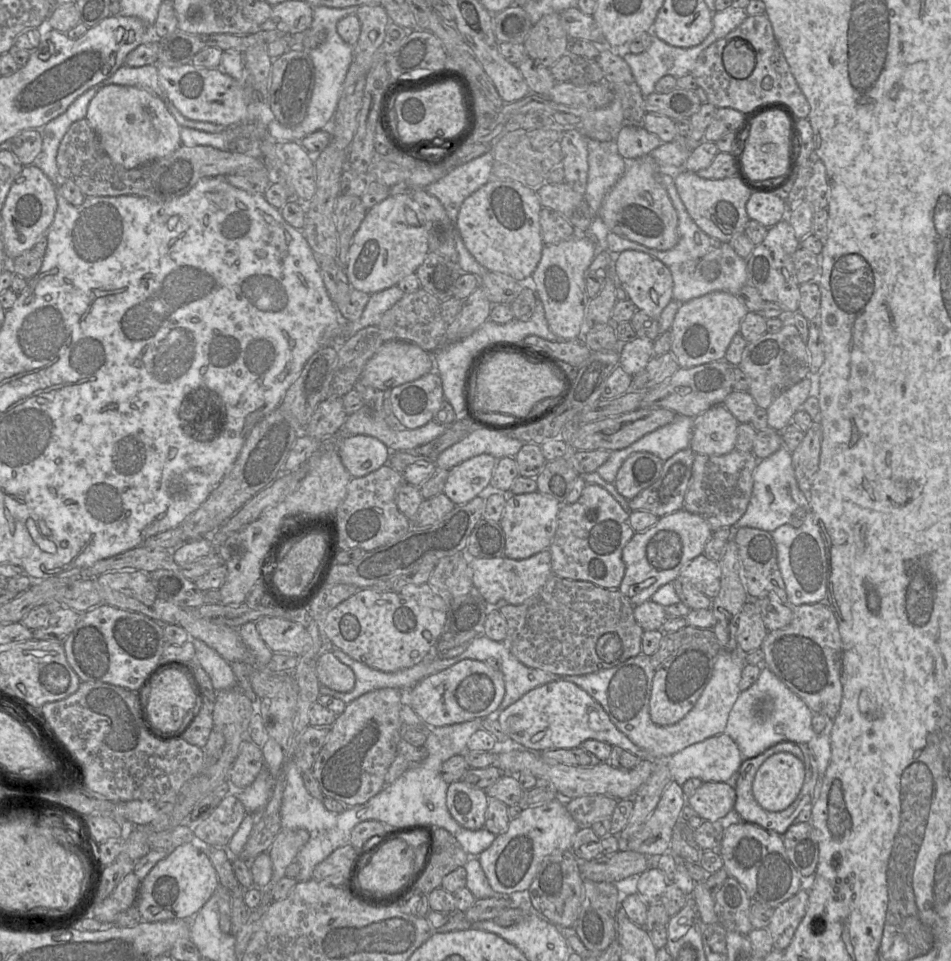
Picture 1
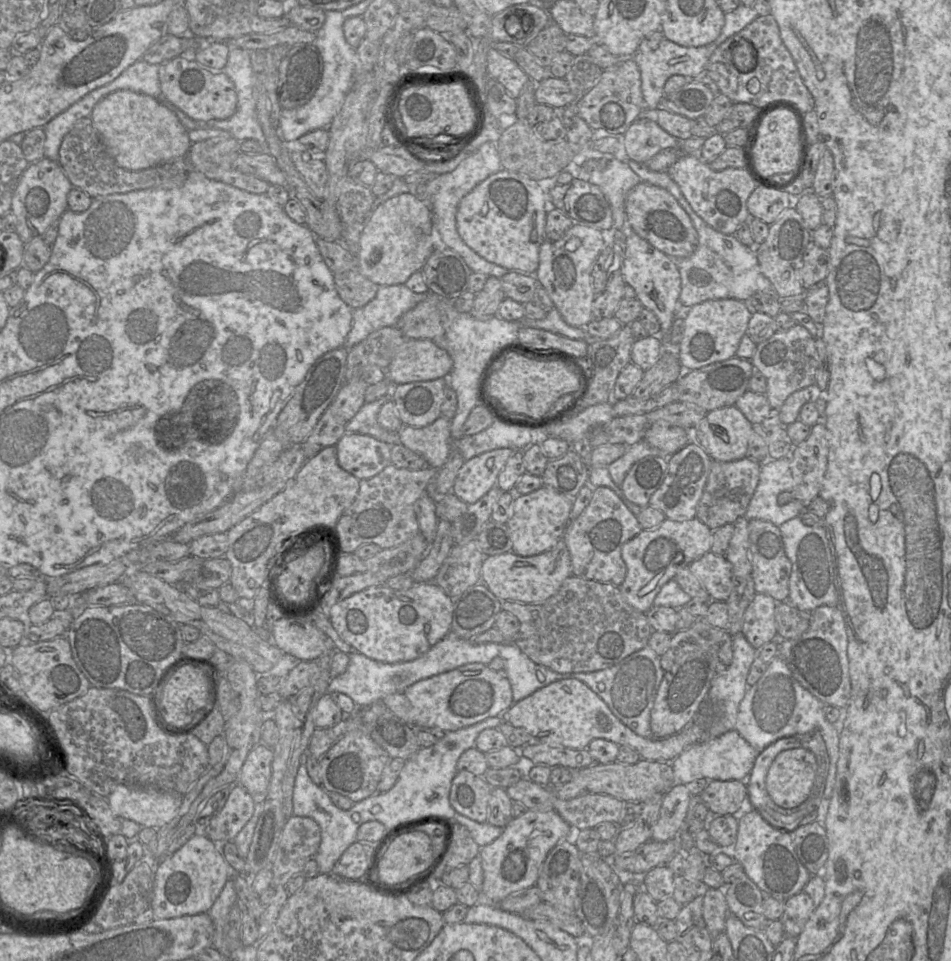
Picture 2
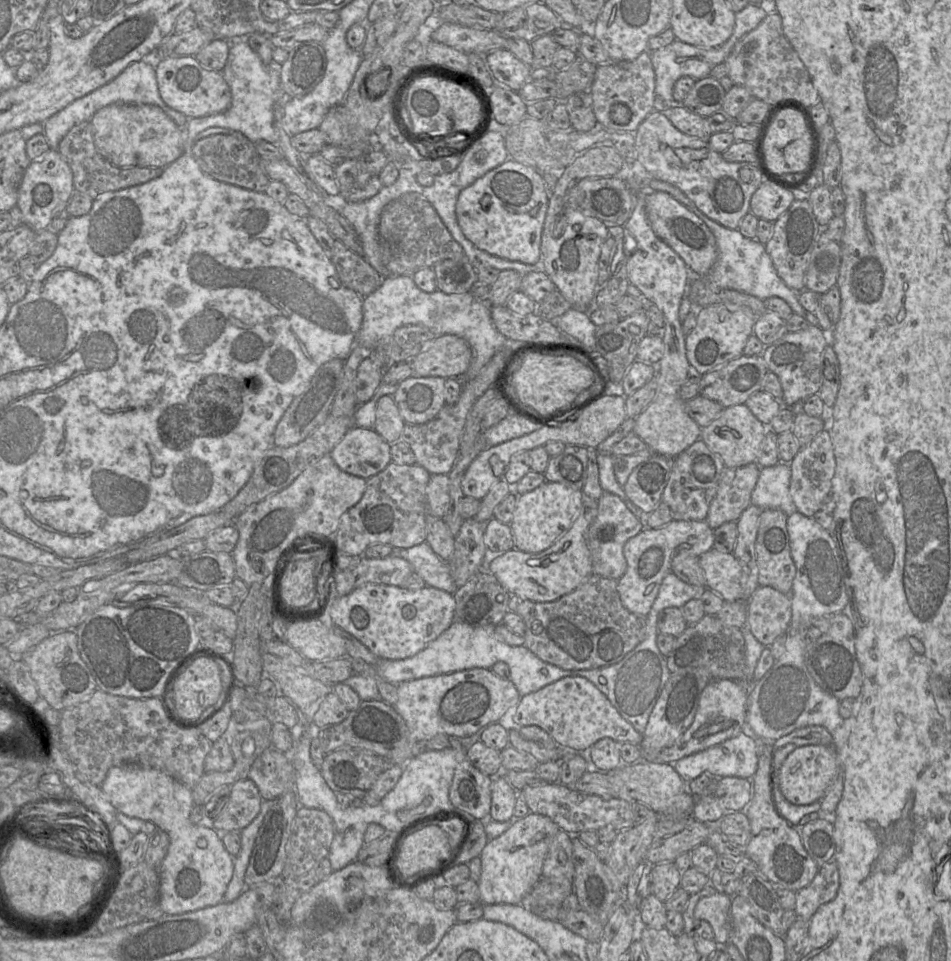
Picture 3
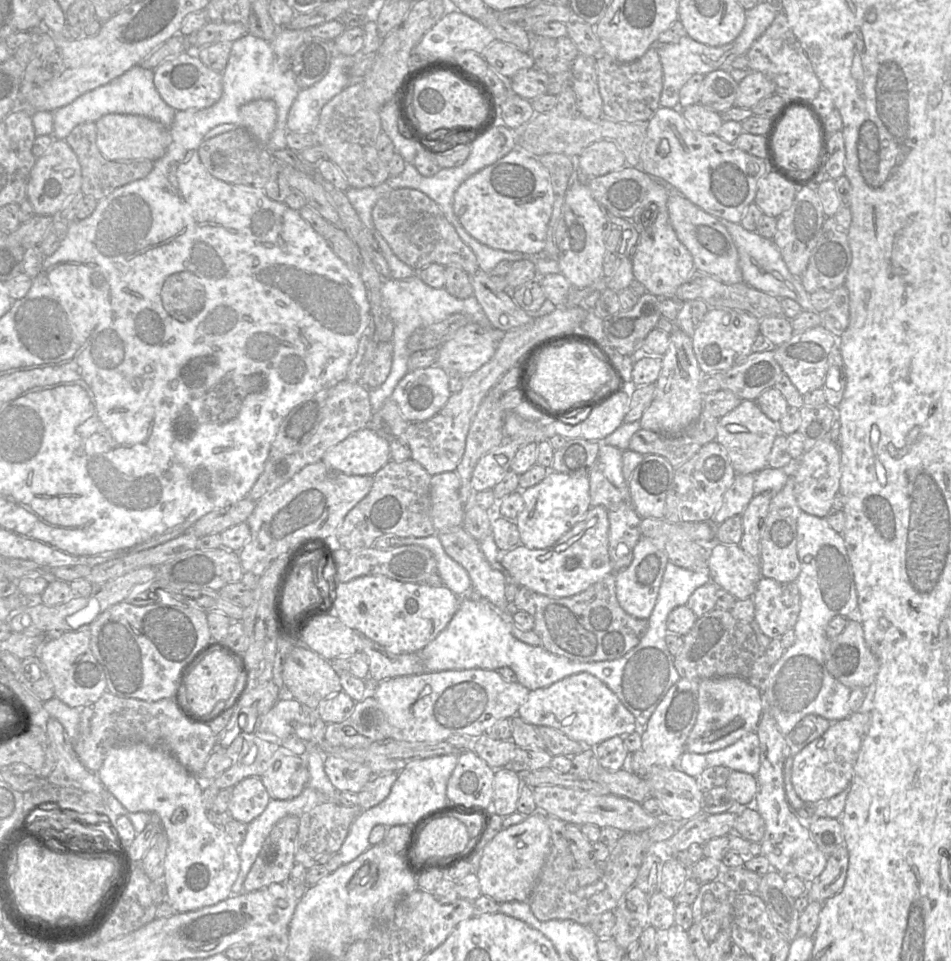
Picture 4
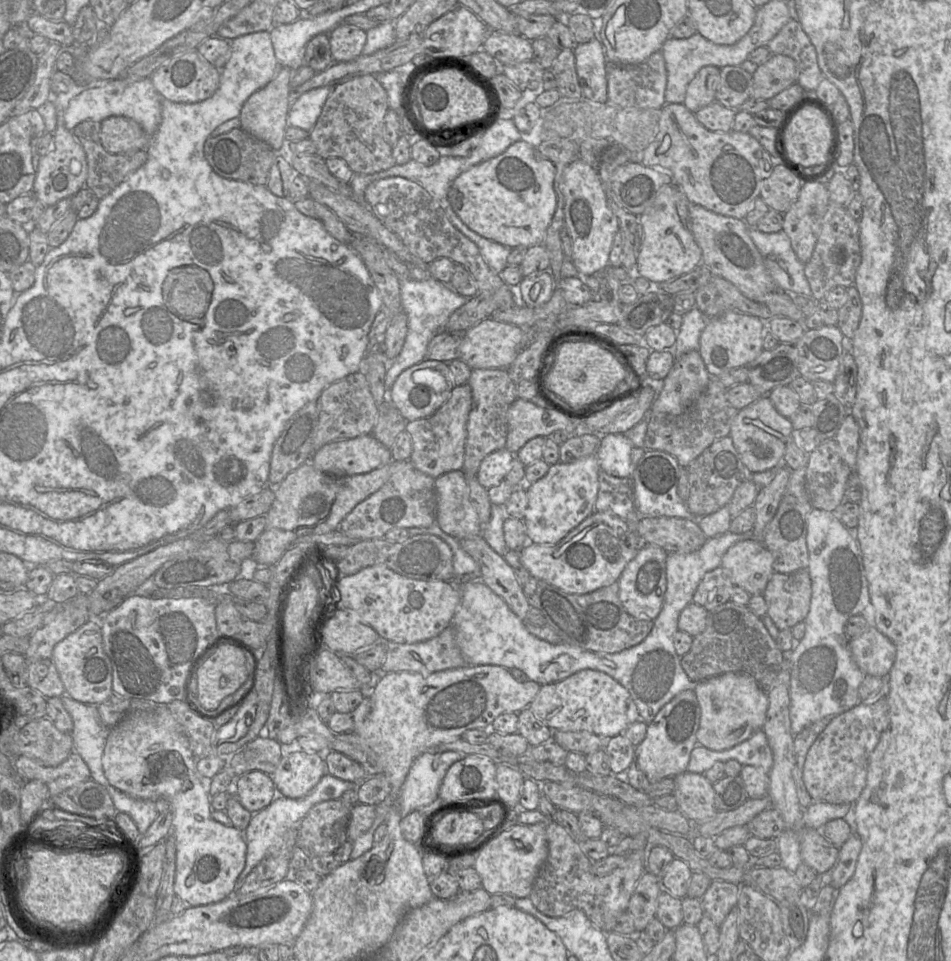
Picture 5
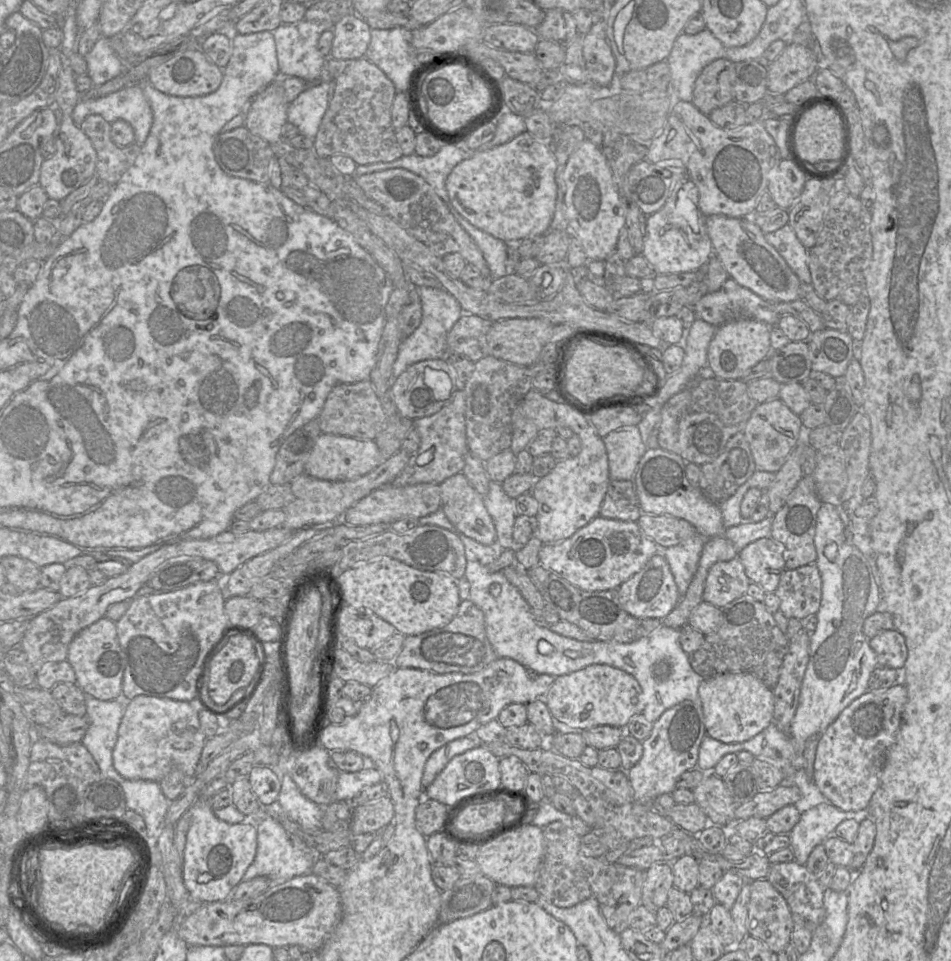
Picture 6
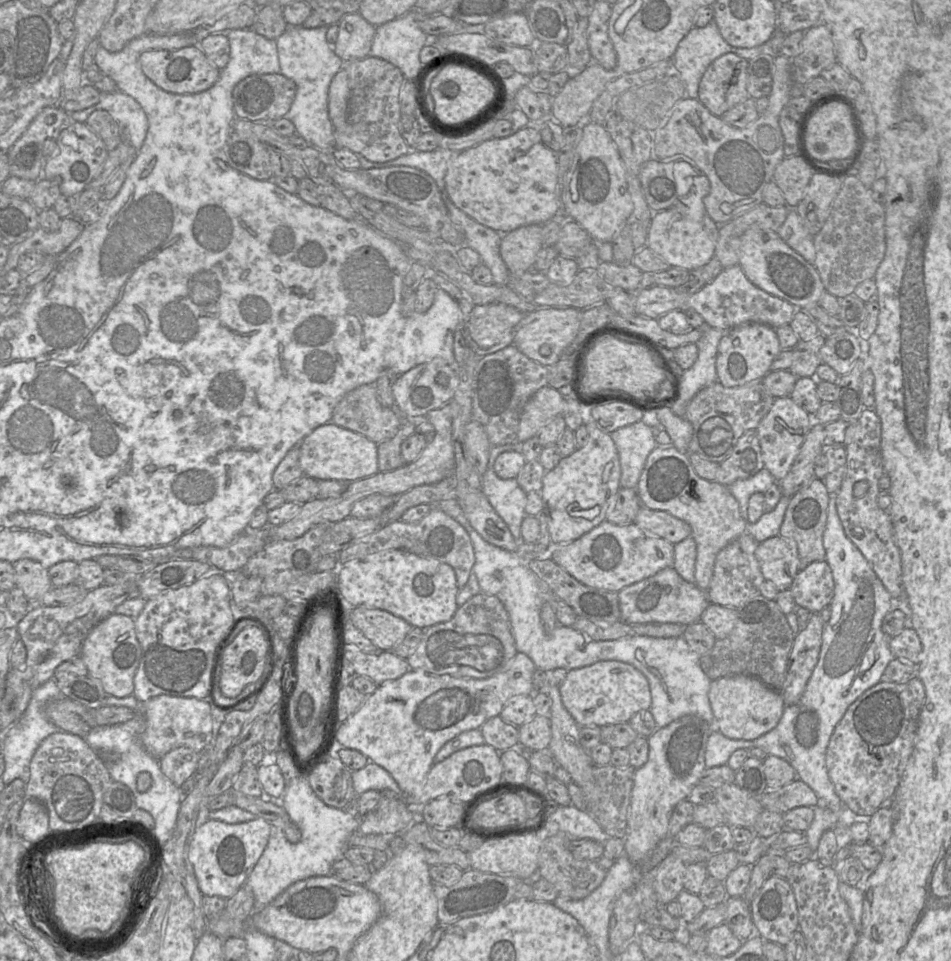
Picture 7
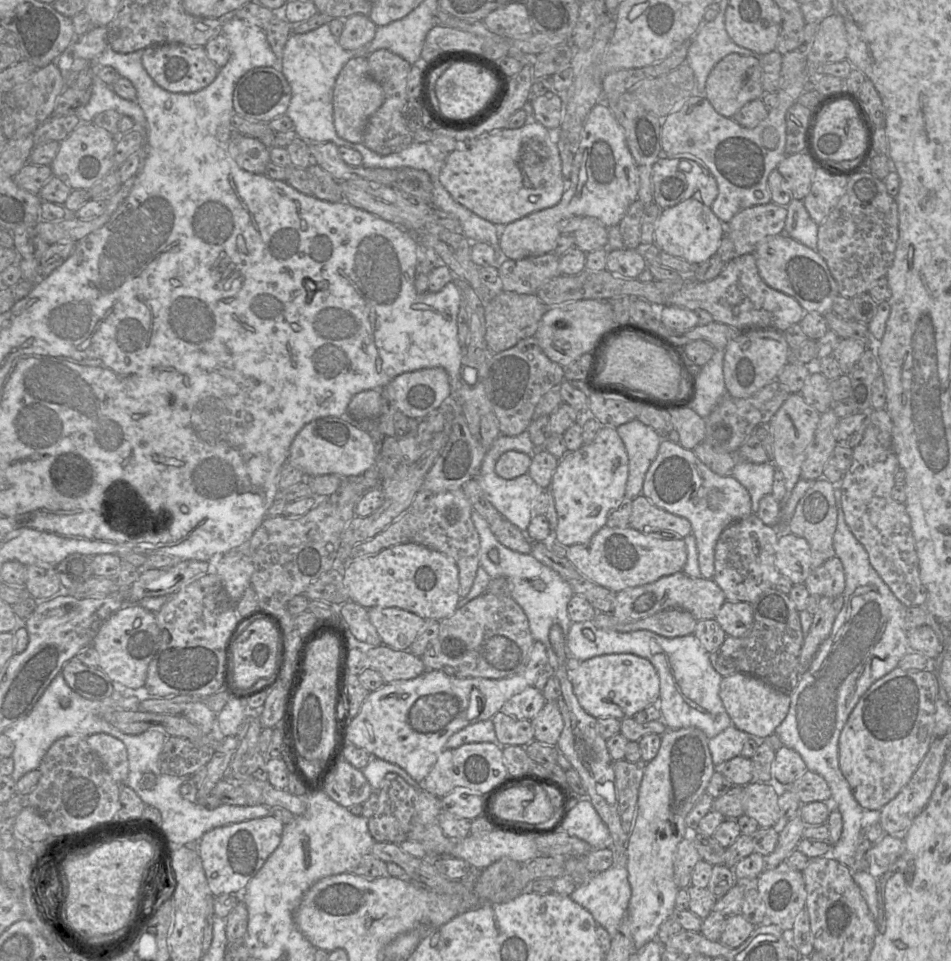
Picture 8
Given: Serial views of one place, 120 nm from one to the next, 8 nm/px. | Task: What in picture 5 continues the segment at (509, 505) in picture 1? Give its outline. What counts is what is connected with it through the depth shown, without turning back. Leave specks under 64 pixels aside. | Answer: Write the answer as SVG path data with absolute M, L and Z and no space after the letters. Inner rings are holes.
M590 455L572 463L558 462L550 465L544 477L526 484L528 506L523 521L528 542L554 545L594 512L599 470L597 455Z

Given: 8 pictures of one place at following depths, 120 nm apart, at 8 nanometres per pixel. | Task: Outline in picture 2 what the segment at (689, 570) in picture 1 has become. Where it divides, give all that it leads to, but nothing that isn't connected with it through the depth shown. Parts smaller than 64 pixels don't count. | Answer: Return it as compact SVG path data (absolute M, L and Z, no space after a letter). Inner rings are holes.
M711 551L689 565L713 601L726 601L732 589L732 566L725 556Z

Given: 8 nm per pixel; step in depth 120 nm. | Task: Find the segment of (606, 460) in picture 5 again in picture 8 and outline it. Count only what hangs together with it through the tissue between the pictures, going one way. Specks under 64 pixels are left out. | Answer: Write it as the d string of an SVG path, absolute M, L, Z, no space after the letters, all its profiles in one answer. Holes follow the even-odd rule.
M638 419L616 428L628 455L628 478L625 496L633 499L640 495L644 478L656 458L663 438Z

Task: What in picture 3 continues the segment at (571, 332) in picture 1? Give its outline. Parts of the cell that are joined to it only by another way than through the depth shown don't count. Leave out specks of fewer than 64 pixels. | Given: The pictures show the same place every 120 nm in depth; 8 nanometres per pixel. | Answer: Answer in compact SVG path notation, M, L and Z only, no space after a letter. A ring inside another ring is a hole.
M565 207L564 213L566 227L559 238L552 237L550 228L543 228L541 268L572 308L584 310L594 301L598 289L598 260L602 244L609 236L608 227L601 220L570 207Z

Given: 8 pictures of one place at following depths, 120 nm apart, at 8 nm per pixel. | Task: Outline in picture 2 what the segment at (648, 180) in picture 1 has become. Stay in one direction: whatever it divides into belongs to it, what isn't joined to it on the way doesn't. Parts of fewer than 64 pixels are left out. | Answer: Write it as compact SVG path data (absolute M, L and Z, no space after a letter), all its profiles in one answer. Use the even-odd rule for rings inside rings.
M641 181L628 192L625 213L636 234L670 257L688 257L698 245L698 234L689 215L666 189Z

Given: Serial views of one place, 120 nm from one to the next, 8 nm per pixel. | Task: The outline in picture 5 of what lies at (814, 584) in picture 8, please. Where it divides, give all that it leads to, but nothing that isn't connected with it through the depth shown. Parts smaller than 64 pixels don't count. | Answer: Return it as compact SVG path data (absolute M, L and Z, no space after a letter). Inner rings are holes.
M802 569L792 573L774 572L762 595L767 604L767 615L775 626L780 631L791 629L797 623L805 620L810 609L812 584L808 570Z

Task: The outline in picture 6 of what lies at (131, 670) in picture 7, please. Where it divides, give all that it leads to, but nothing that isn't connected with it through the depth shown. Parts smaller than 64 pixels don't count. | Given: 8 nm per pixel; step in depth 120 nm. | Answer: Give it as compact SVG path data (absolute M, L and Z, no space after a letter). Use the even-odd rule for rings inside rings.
M103 617L80 631L69 644L66 660L75 672L75 684L86 695L104 701L121 697L126 656L118 641L116 622Z

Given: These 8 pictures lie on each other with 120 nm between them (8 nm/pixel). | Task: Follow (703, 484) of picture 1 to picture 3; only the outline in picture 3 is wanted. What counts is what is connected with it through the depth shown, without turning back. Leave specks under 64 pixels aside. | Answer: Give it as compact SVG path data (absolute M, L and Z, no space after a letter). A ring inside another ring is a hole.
M757 462L724 468L705 519L713 530L726 522L737 522L742 512L751 505L751 494L760 468Z

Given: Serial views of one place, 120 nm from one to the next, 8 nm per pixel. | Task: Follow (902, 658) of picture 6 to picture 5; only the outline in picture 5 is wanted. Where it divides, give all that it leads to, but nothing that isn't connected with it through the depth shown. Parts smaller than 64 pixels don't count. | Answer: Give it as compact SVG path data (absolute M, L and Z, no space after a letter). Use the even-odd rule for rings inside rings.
M868 626L860 636L849 640L852 659L864 675L887 678L896 659L895 644L876 627Z

